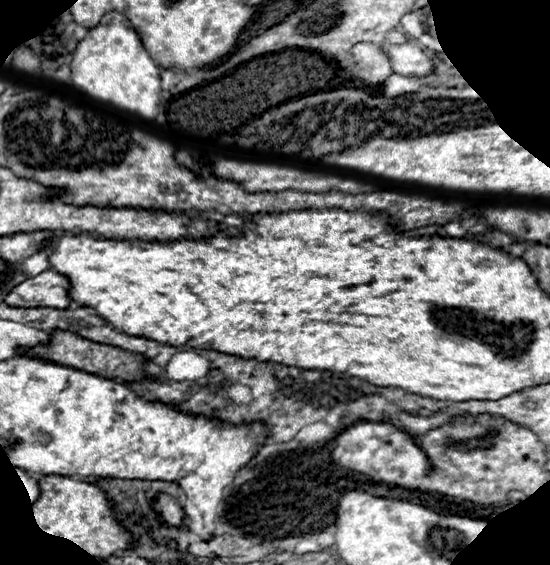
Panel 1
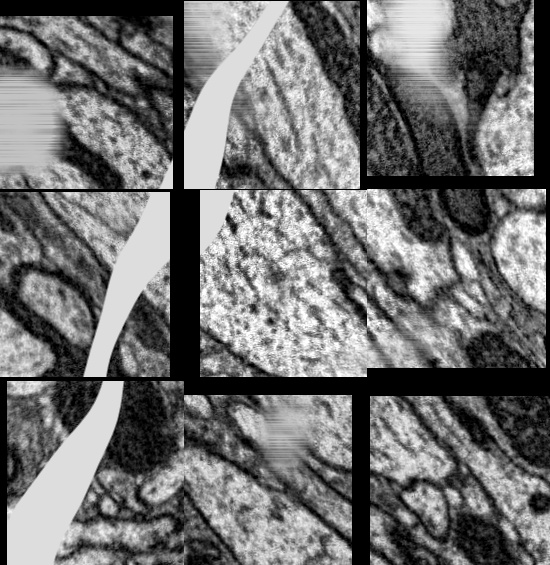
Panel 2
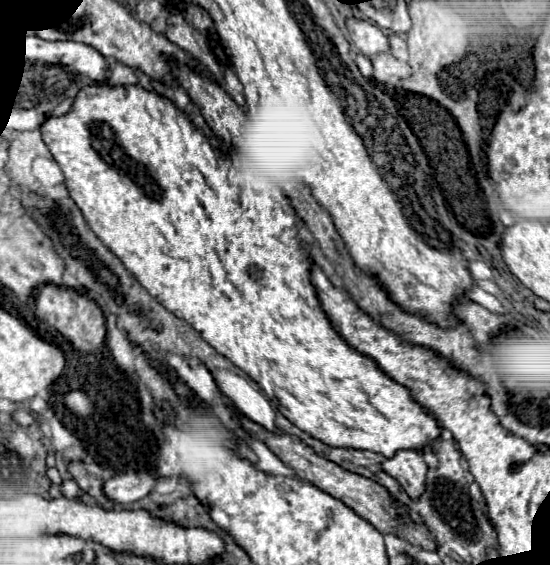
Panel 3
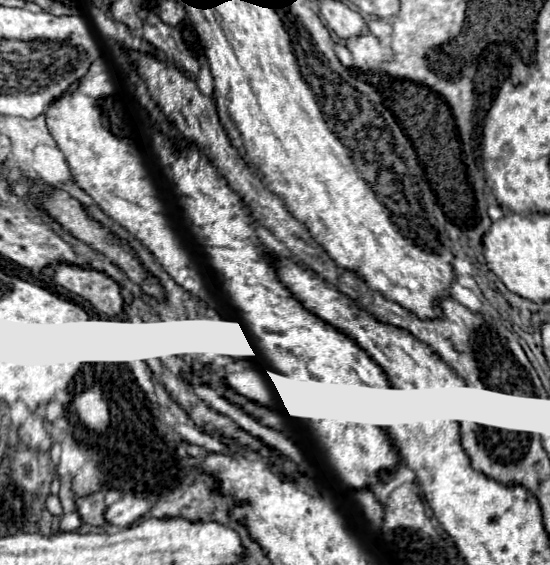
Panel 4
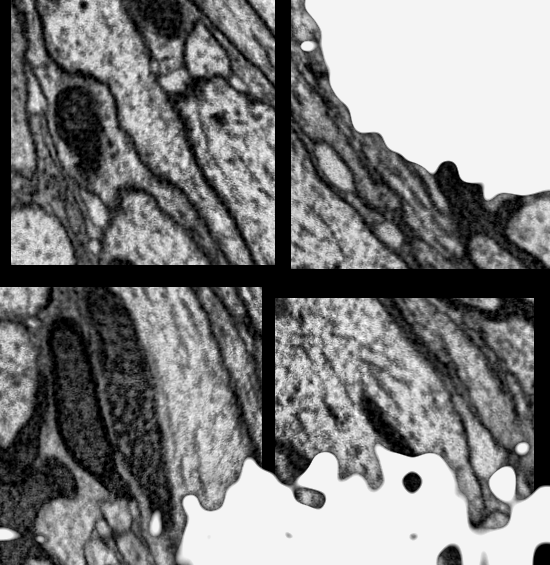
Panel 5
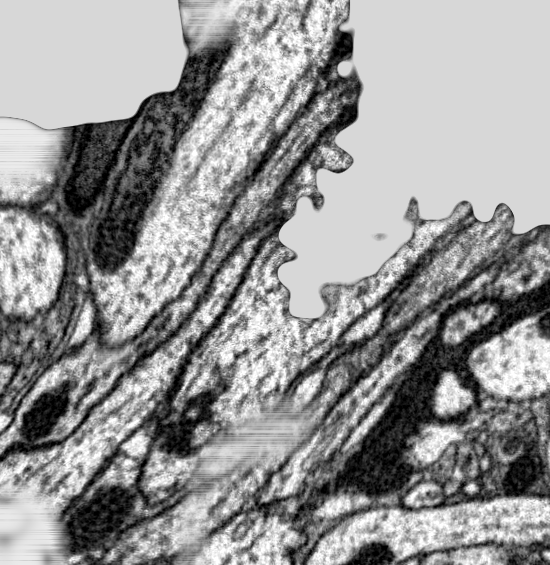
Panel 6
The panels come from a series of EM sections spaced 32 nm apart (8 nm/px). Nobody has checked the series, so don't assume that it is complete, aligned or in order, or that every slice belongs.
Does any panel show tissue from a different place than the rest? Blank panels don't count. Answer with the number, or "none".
none

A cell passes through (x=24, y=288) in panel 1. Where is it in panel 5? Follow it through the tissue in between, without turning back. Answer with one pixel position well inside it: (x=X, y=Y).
(x=203, y=56)

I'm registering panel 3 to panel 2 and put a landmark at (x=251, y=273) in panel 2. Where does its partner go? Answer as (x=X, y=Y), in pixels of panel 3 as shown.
(x=229, y=266)

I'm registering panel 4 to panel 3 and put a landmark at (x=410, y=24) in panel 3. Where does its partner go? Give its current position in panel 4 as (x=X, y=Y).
(x=398, y=8)

